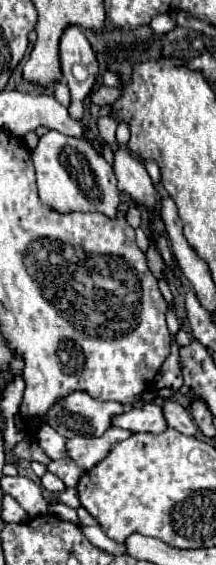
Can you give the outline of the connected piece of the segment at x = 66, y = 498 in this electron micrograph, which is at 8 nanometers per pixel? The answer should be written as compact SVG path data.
M67 487L61 495L59 495L59 501L61 503L65 503L65 505L69 505L69 507L73 507L73 509L77 509L81 503L79 503L79 497L77 497L77 489L73 489L73 487Z

